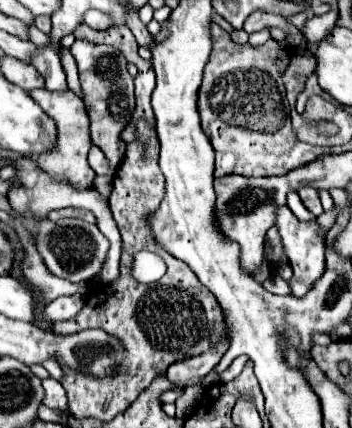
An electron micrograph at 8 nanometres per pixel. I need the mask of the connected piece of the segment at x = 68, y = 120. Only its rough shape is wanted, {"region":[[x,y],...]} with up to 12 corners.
{"region":[[28,91],[56,121],[38,165],[78,189],[92,185],[88,115],[74,91]]}

